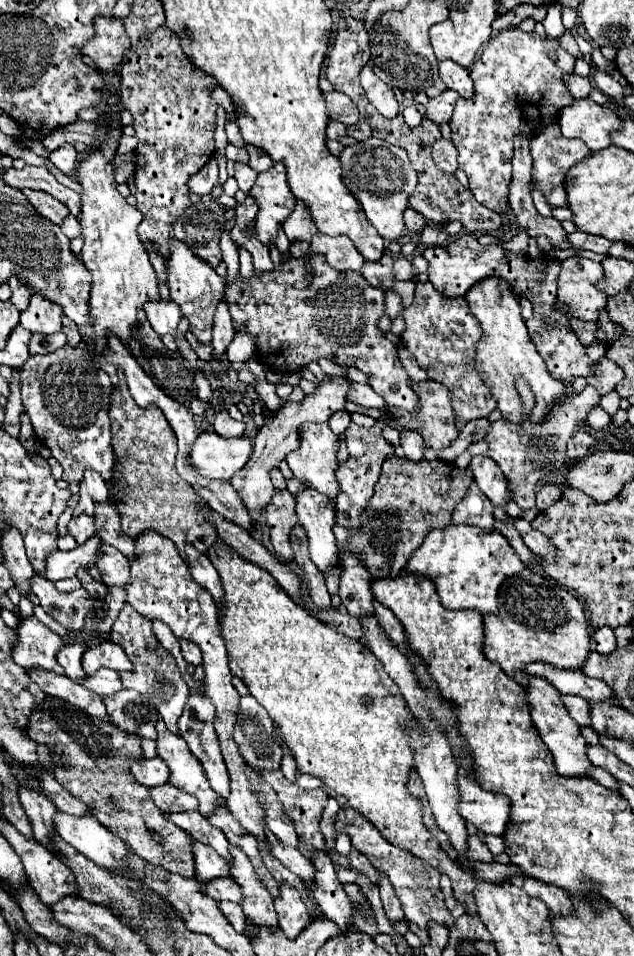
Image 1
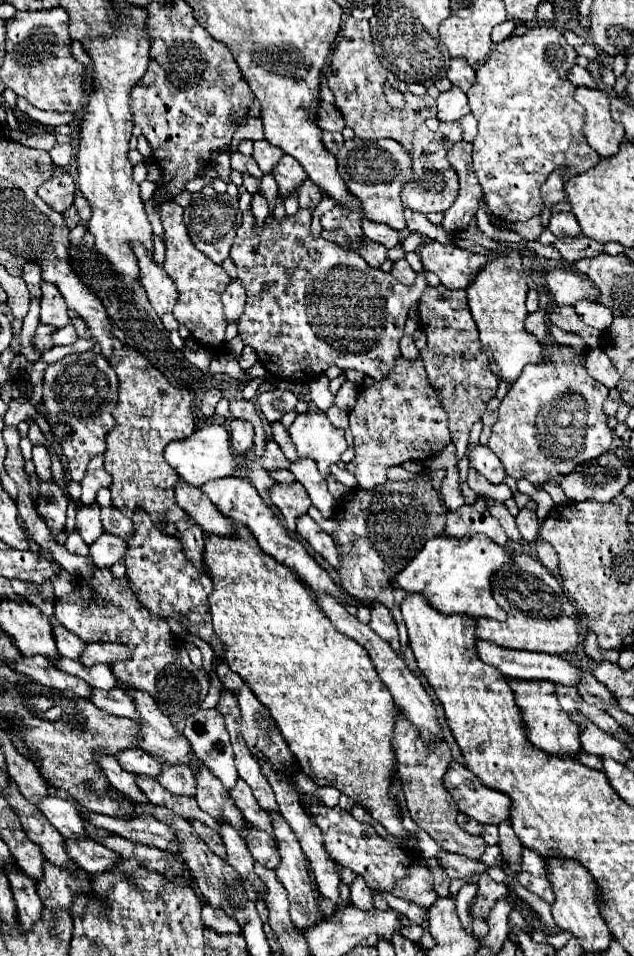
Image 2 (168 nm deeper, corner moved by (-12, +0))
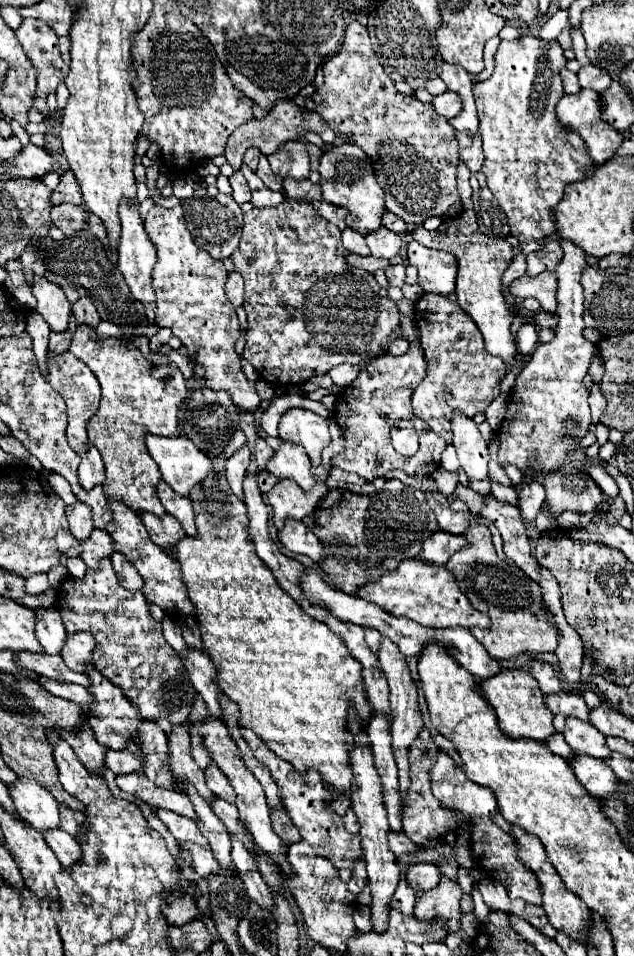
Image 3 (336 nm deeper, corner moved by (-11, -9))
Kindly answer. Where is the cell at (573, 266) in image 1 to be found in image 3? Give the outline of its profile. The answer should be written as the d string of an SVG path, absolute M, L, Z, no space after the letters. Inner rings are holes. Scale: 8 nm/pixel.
M554 272L538 274L536 278L526 274L514 280L508 286L508 292L518 298L536 298L544 312L556 312L558 302L556 302L556 274Z

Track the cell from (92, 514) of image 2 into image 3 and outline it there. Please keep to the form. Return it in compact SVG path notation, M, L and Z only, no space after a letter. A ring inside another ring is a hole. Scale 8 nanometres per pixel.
M76 502L74 506L66 506L66 518L70 524L70 530L78 542L88 540L88 534L92 534L92 512L88 504Z

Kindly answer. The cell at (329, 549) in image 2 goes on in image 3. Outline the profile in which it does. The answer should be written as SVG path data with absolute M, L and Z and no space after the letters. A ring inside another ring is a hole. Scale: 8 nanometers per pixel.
M288 520L284 530L278 532L278 536L280 536L280 542L286 546L286 550L294 554L310 556L314 562L324 560L324 546L318 542L314 532L304 522Z

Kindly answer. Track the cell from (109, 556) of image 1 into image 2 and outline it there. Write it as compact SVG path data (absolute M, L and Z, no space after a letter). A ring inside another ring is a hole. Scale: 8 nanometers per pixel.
M103 533L97 541L93 541L89 545L89 555L95 563L95 567L103 569L103 567L111 567L113 563L117 563L119 559L125 557L125 541L121 537L113 537L109 533Z

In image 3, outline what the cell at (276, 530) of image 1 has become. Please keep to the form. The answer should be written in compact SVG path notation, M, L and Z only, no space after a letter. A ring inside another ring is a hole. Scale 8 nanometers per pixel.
M280 480L266 494L268 502L270 502L272 510L274 510L274 524L276 524L276 528L282 530L284 522L288 518L302 520L306 514L312 514L326 492L328 492L326 484L318 484L312 494L306 494L304 490L300 490L300 486L296 486L296 482Z

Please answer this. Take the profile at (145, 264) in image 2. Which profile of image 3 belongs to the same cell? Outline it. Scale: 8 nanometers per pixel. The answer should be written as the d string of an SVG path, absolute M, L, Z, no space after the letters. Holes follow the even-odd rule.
M122 202L120 206L120 220L122 220L122 236L120 236L120 246L118 246L118 268L124 274L132 294L136 300L142 304L154 304L154 290L152 290L152 268L156 264L156 248L152 246L144 224L140 220L138 204L128 206L128 202Z

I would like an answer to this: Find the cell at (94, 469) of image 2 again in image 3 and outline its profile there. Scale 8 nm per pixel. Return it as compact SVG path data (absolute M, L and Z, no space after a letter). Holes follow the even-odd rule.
M90 444L88 454L82 458L80 466L78 466L78 478L80 478L80 486L84 490L90 490L94 486L104 484L104 464L102 464L102 456L100 452Z

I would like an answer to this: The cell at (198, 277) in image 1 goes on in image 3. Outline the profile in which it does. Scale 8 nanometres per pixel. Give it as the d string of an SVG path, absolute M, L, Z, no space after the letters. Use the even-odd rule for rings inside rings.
M154 204L146 216L144 228L158 252L158 262L152 272L156 324L170 328L172 336L178 336L188 348L190 360L206 368L208 388L226 390L238 408L254 412L260 406L260 398L256 388L246 380L240 356L234 352L234 344L240 338L240 324L236 308L228 302L224 292L224 282L228 280L226 268L194 244L186 228L182 206L166 210Z

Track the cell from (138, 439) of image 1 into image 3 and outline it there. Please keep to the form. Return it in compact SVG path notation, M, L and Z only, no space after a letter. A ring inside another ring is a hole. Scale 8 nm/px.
M90 326L76 328L68 352L76 354L76 358L86 362L88 368L98 376L98 382L102 386L100 408L98 408L96 418L92 418L88 422L88 436L90 436L90 442L100 450L102 460L104 460L104 468L106 468L104 494L106 494L108 502L120 500L126 506L132 506L132 510L136 510L136 512L150 512L158 518L166 516L164 506L156 498L156 486L162 480L160 470L154 464L152 456L148 454L148 448L144 446L144 438L148 434L158 434L158 436L180 436L182 434L178 428L178 410L180 410L180 406L186 398L186 392L188 392L182 372L176 368L176 364L156 366L156 364L148 362L140 354L140 350L128 348L126 340L118 340L118 338L100 340L100 338L96 338L96 330Z

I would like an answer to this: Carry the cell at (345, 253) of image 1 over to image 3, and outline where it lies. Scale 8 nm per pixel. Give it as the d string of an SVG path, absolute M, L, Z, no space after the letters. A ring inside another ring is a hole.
M320 200L320 202L314 202L314 208L322 214L322 218L324 220L328 220L330 224L336 224L340 230L344 230L346 228L346 210L344 208L336 208L336 206L332 206L332 204L328 204L328 202L324 202L324 200Z

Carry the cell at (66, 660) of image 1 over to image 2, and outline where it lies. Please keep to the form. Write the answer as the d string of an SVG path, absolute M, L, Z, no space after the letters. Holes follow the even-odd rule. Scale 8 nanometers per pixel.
M53 615L49 621L51 621L51 629L53 629L53 637L55 637L55 643L57 643L59 655L69 657L69 659L79 659L81 649L85 647L85 643L83 643L77 635L69 633L69 631L57 621L55 615Z

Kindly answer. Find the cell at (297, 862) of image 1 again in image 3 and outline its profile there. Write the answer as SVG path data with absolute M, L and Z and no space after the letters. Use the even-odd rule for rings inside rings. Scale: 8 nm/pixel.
M212 764L208 770L206 770L206 784L208 788L222 800L234 804L236 802L236 792L232 790L232 784L224 778L224 774L220 774L218 766Z

